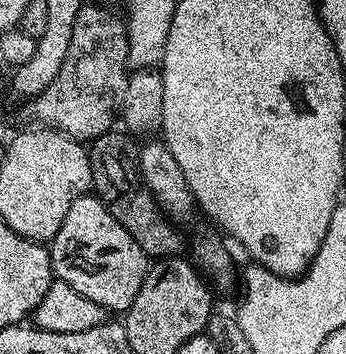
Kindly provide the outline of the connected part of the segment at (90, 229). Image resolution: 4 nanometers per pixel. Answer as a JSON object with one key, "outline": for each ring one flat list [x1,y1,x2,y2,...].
{"outline":[[98,195,78,197,69,207,69,215,61,223,57,235,49,242,51,254,51,271,58,280,69,283,77,295,85,295,85,299,93,299,101,307,112,314,126,314,127,308,137,299,137,291,141,291,141,283,149,268,149,258,141,247,113,219,113,215,105,207]]}

